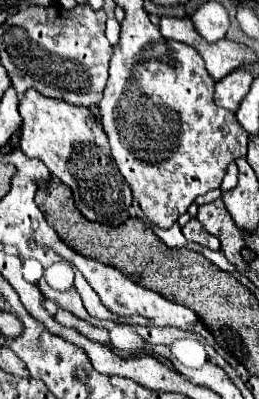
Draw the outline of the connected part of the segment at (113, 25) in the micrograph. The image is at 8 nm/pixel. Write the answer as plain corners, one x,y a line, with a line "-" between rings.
108,19
108,25
106,25
106,37
112,45
116,45
120,41
120,23
116,19

